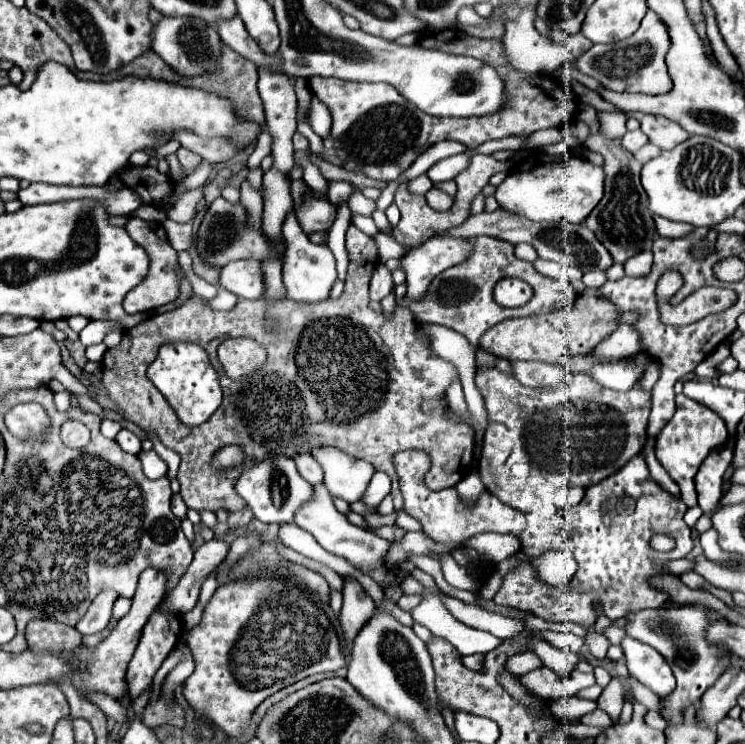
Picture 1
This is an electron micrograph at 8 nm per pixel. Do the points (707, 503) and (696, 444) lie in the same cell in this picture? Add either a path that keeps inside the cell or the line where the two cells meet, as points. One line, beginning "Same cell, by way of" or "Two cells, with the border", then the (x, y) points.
Two cells, with the border (698, 505), (698, 492), (696, 492), (695, 483), (696, 474), (702, 462), (708, 457), (708, 454), (713, 449), (722, 447), (729, 441)

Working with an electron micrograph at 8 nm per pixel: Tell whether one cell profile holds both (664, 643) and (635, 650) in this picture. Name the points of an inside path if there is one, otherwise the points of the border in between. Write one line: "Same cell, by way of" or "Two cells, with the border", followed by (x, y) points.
Two cells, with the border (627, 635), (636, 640), (641, 640), (658, 650), (670, 665), (672, 672), (675, 674), (677, 686), (669, 696), (664, 698)

